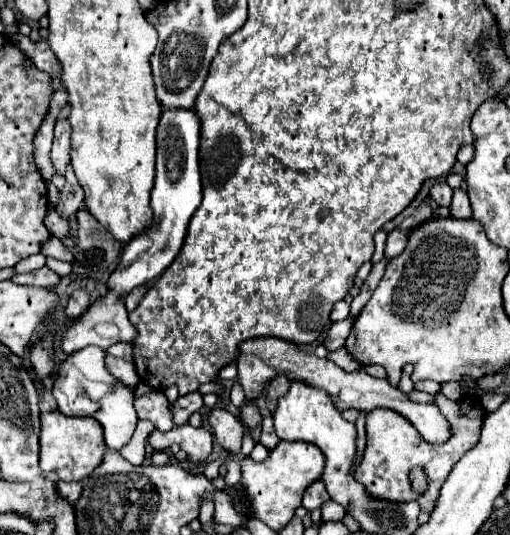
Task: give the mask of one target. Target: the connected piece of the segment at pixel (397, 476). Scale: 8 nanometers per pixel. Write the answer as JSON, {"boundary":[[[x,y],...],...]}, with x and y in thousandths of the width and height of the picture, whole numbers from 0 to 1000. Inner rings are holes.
{"boundary":[[[863,731],[851,738],[851,757],[867,761],[867,776],[882,791],[882,821],[859,836],[843,832],[827,821],[827,813],[812,802],[812,794],[776,772],[773,764],[733,764],[718,772],[718,839],[706,869],[694,880],[694,892],[718,907],[729,929],[749,929],[761,936],[820,936],[827,955],[847,955],[863,929],[863,910],[886,880],[890,865],[925,839],[941,821],[941,802],[953,783],[953,764],[925,742],[882,750]],[[812,873],[827,873],[839,895],[839,910],[831,921],[816,921],[804,903],[804,880]]]}

